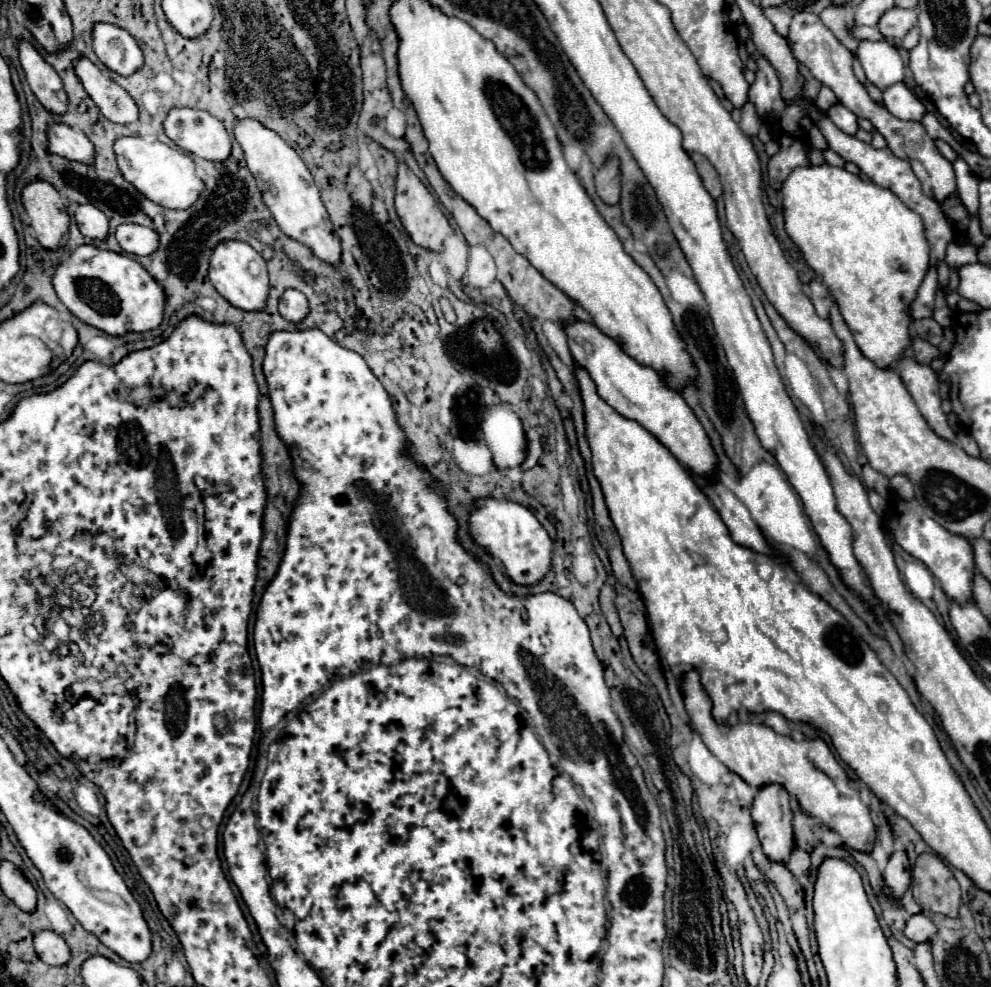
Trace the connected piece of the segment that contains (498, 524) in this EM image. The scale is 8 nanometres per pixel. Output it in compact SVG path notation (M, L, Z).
M482 498L470 510L468 530L480 548L504 564L506 576L520 586L534 586L552 568L552 540L536 516L522 504L512 500Z

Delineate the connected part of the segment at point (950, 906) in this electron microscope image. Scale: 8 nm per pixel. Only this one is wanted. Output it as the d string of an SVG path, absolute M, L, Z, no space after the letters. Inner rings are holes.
M920 854L916 858L910 888L914 898L920 902L922 910L940 912L950 918L958 916L958 908L962 904L960 886L940 856Z

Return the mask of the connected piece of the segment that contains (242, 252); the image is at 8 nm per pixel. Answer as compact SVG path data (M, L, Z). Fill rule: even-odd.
M224 240L224 244L216 244L210 256L208 278L212 286L236 308L242 310L262 310L268 298L268 272L264 258L242 240Z

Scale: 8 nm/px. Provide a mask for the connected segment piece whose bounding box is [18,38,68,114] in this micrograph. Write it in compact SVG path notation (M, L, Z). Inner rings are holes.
M24 38L18 42L18 52L28 86L42 102L42 106L56 114L66 112L68 98L60 76L56 76L56 70L44 58L40 58L40 52L34 48L34 44Z

